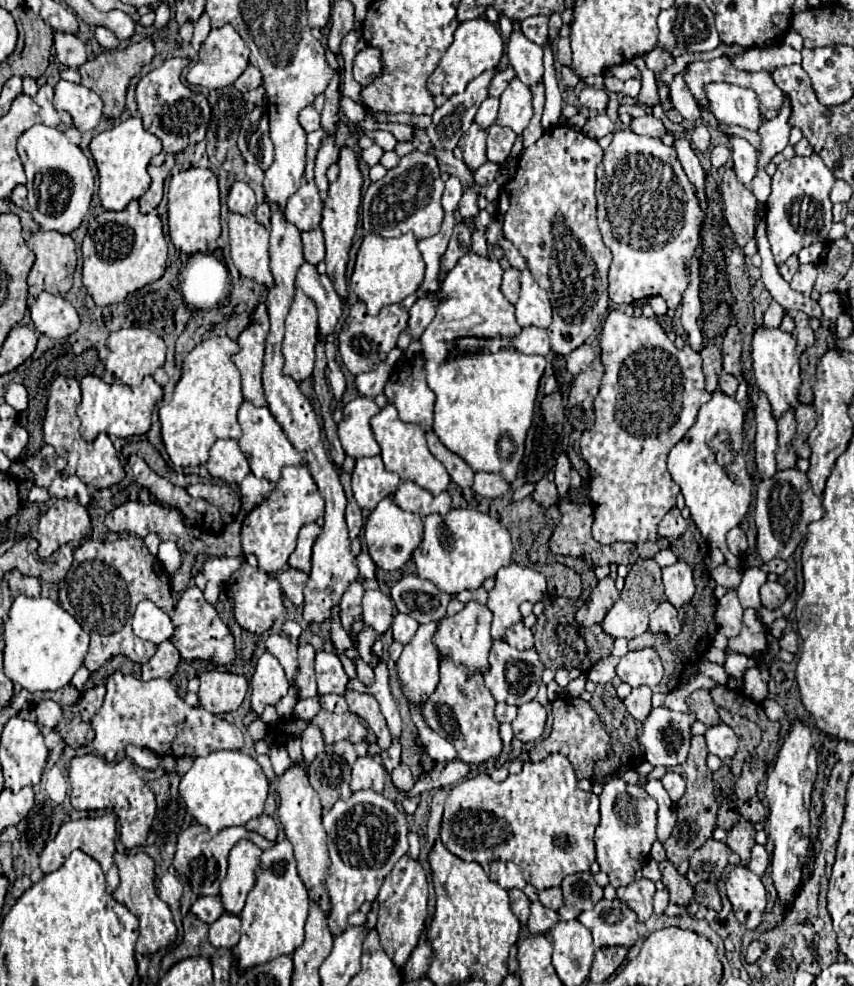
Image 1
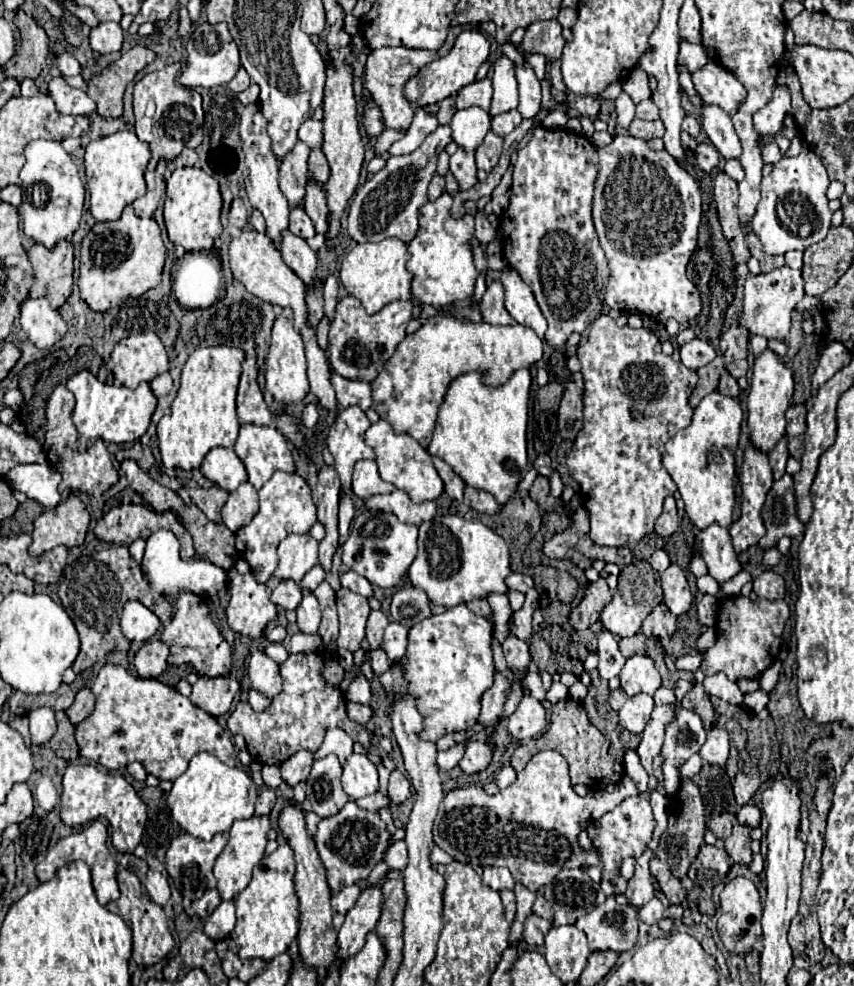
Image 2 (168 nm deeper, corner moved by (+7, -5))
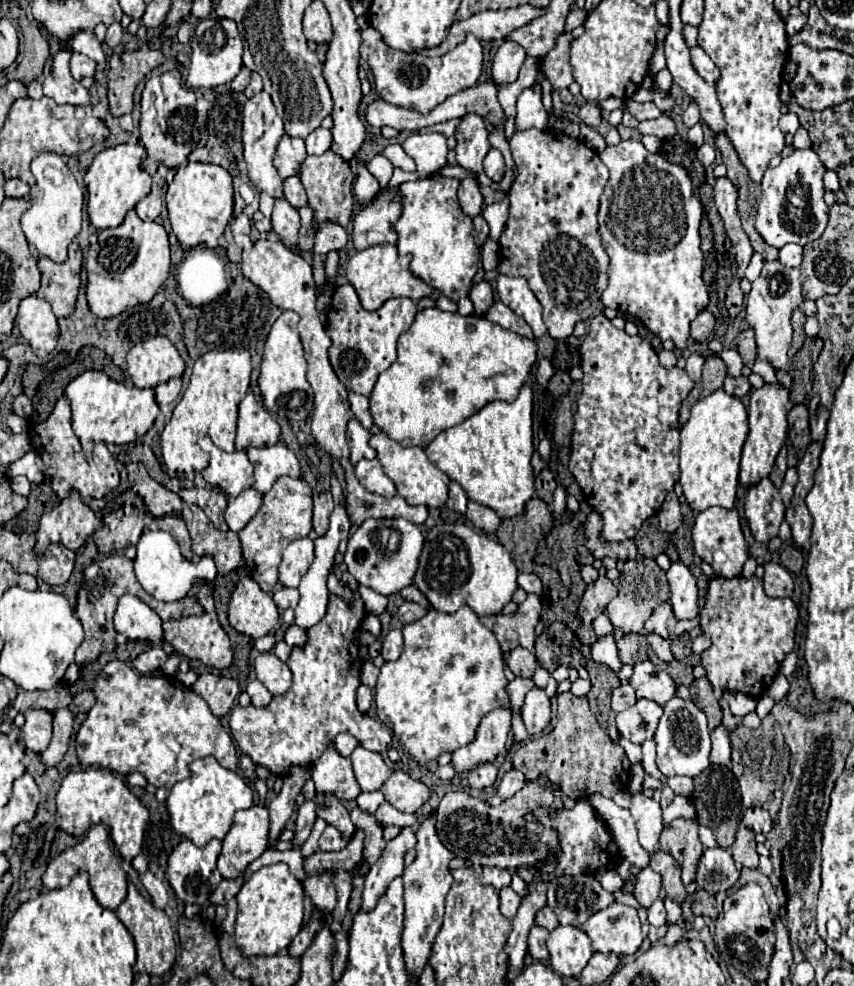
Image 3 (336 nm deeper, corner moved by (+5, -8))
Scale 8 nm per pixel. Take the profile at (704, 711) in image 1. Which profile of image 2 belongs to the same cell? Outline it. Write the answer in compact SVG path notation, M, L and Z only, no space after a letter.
M695 684L693 690L689 690L685 694L685 698L681 700L681 706L685 706L687 710L693 710L695 714L701 716L705 730L711 730L715 726L715 712L713 706L709 702L707 692L703 690L703 684Z

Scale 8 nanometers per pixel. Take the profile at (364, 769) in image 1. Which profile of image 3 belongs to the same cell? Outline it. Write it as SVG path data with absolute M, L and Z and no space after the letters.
M361 745L351 753L351 763L355 777L361 785L361 791L377 791L391 775L391 769L383 761L383 757L375 751L363 749Z

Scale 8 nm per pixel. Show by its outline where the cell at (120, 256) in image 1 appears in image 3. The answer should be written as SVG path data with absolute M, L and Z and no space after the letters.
M131 209L119 227L99 231L97 245L91 245L87 257L87 301L97 317L115 317L127 307L149 303L169 277L171 257L169 241L163 225L153 221L153 229L145 225Z

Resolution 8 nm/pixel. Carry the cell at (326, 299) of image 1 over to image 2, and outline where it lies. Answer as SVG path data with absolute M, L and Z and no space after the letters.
M287 230L283 234L281 254L285 258L285 264L305 282L305 288L311 290L317 280L317 274L315 274L317 254L307 246L307 242Z

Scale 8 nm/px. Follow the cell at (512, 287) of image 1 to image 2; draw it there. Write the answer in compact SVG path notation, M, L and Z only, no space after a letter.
M499 280L491 282L483 294L483 300L481 300L481 314L487 324L501 324L501 326L515 324L515 320L505 310L503 300L505 300L503 284Z

